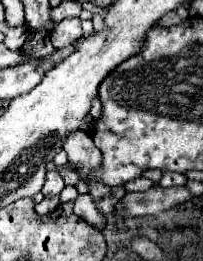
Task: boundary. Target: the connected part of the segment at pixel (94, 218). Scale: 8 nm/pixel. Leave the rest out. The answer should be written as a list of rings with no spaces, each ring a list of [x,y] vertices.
[[[88,193],[76,197],[76,201],[74,201],[74,213],[78,217],[82,217],[84,221],[92,223],[98,229],[102,229],[102,225],[107,222],[106,216],[96,209],[95,203],[93,199],[90,199]]]

